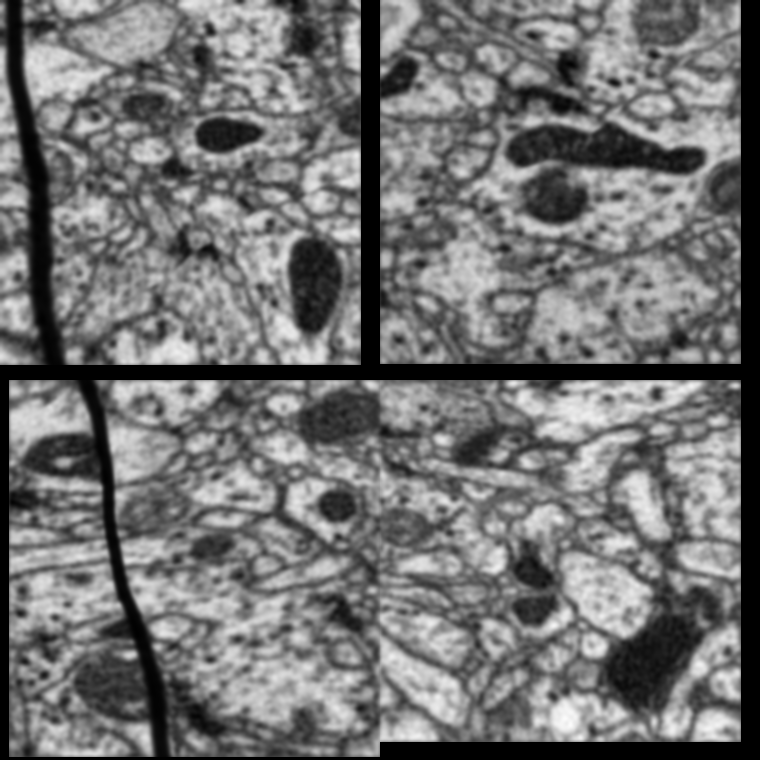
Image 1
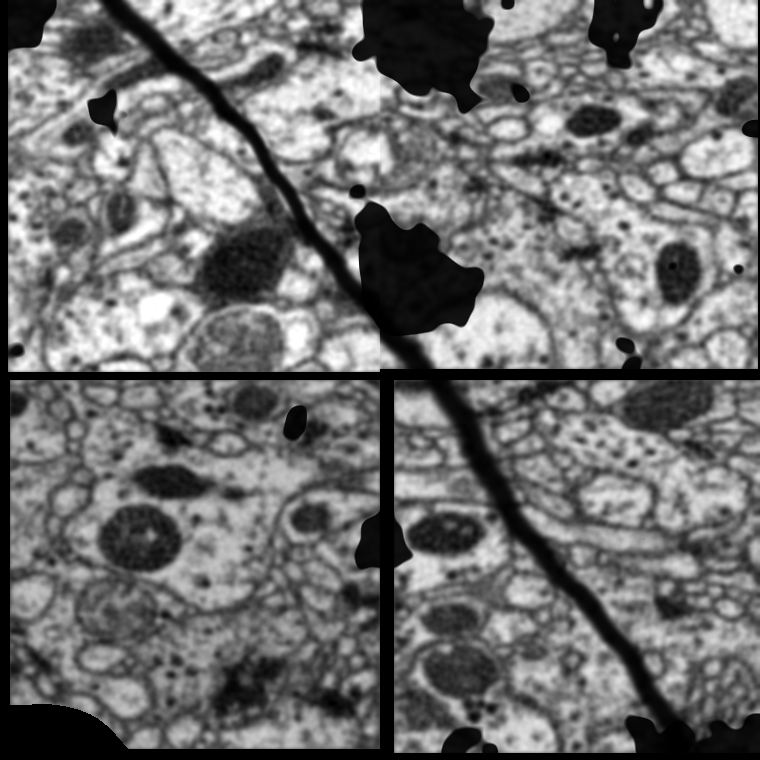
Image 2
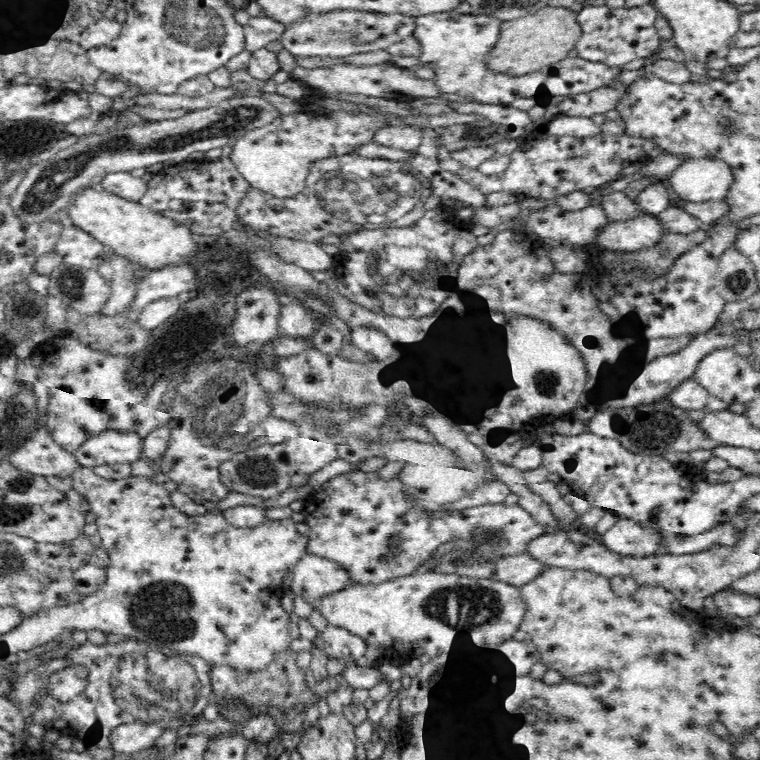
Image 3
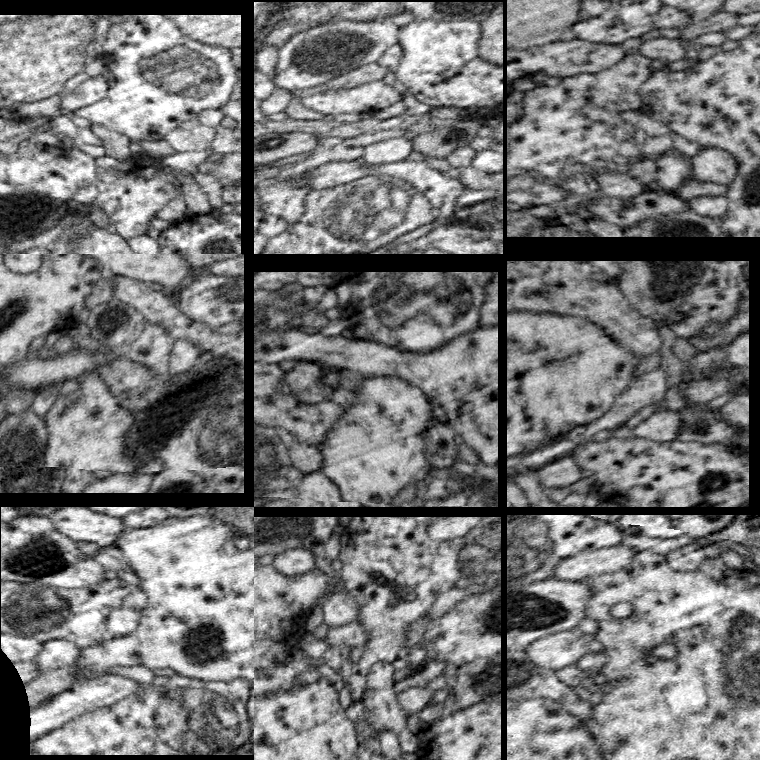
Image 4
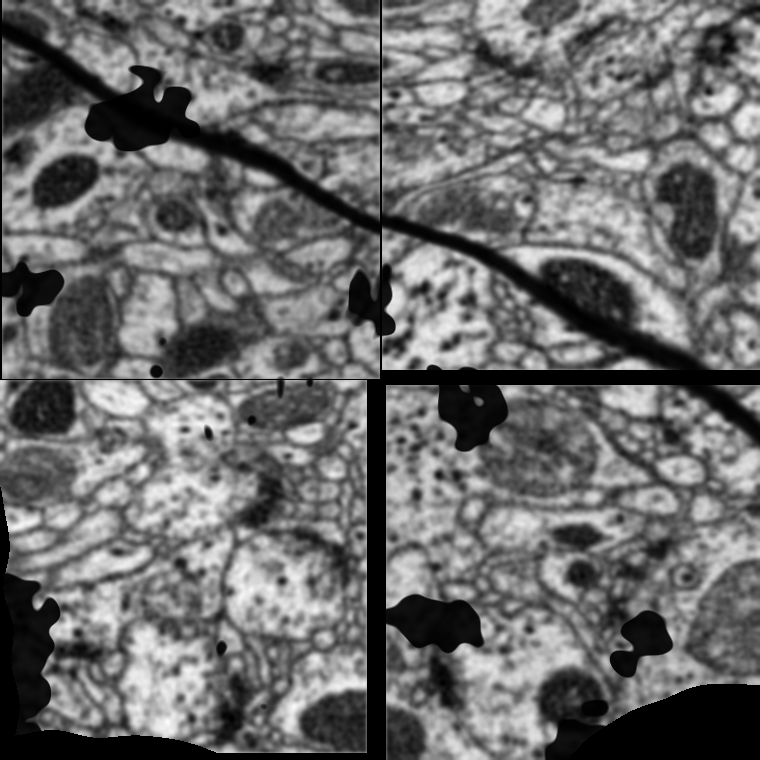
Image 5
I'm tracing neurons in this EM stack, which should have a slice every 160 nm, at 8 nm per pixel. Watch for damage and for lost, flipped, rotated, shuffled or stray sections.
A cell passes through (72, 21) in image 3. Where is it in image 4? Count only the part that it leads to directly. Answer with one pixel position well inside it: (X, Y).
(29, 59)

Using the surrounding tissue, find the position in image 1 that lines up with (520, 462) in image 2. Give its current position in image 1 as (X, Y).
(211, 476)

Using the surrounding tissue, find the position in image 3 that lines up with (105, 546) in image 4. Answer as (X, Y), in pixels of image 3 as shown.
(76, 490)

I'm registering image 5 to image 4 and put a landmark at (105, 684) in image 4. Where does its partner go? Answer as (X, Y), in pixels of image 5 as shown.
(92, 564)

